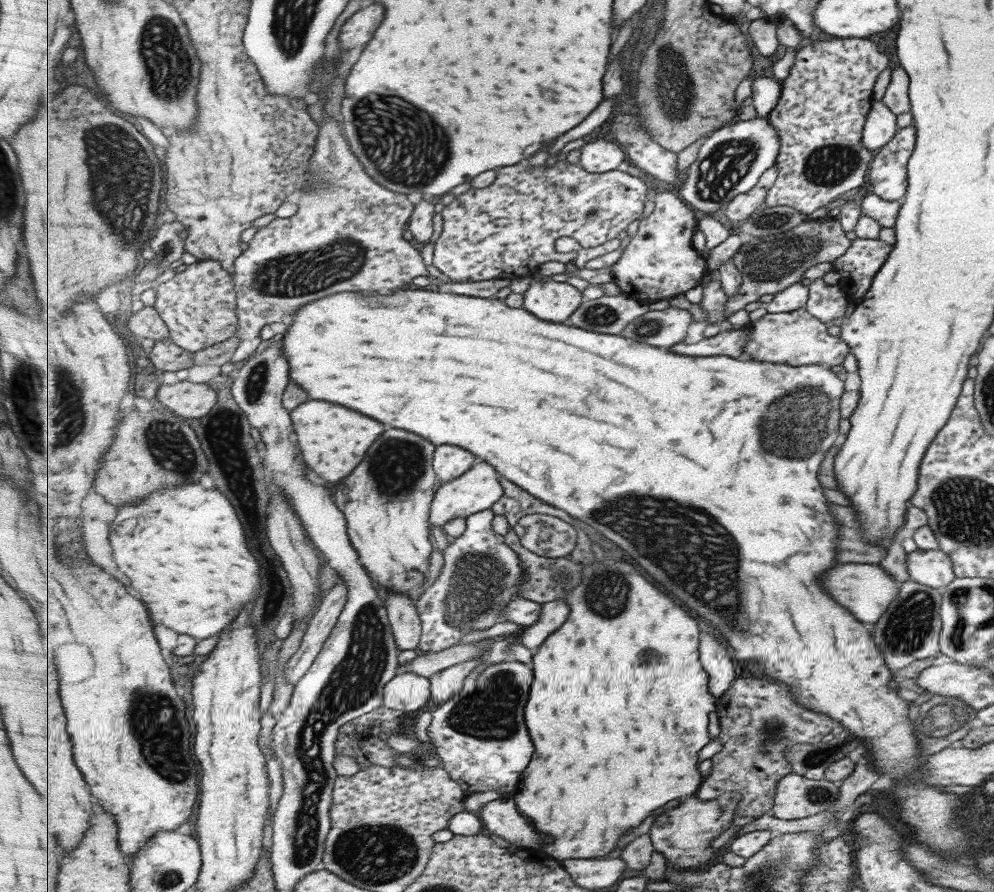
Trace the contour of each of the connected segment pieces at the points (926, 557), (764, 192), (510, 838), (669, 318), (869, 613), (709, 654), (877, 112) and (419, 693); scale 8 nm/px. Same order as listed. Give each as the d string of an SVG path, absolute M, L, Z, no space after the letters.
M916 548L906 553L905 562L908 580L932 589L947 586L956 577L950 558L939 549Z
M772 166L767 173L761 177L759 184L748 193L737 195L728 205L724 214L737 224L747 221L752 214L765 206L768 200L770 188L778 179L778 166Z
M505 797L493 802L487 802L483 806L478 806L477 814L479 814L480 819L484 822L486 832L497 834L497 836L502 837L509 843L515 842L520 848L543 850L546 842L554 841L551 837L548 837L548 834L542 833L533 822L527 822L517 809L516 800Z
M669 306L663 310L649 311L643 317L639 317L621 336L670 349L687 336L691 322L694 322L691 312Z
M865 563L841 564L837 566L837 570L829 570L829 574L825 574L825 586L829 586L829 594L833 594L833 598L837 598L841 606L849 606L849 610L853 610L853 614L857 614L861 622L874 623L895 598L899 583L887 575L879 565Z
M713 634L701 636L700 659L710 674L711 692L718 699L739 678L736 661L729 656L725 644Z
M873 100L864 120L861 142L871 152L881 149L896 132L896 115L880 100Z
M412 671L402 672L388 682L383 693L387 708L413 712L421 710L432 699L432 682Z

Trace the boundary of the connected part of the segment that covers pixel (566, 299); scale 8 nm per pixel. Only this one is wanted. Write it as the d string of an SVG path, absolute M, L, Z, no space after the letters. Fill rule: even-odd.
M532 282L524 292L524 308L537 318L563 324L583 304L585 298L579 288L567 282Z

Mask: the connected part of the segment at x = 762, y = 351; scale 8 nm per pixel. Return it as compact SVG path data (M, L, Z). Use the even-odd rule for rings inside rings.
M805 308L789 312L789 313L769 313L763 315L760 319L753 321L747 326L751 338L744 346L745 354L750 354L752 360L759 362L771 362L775 364L789 364L793 366L801 365L838 365L843 362L843 358L847 356L848 344L837 336L829 336L825 332L825 326L821 324L813 315L810 315Z

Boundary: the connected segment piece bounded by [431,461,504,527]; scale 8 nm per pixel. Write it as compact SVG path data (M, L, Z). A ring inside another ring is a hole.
M483 461L474 464L474 467L468 470L463 477L442 483L432 502L431 522L433 526L444 527L455 518L467 518L472 514L492 509L493 505L504 496L504 486L501 484L500 478L496 467L492 463Z

